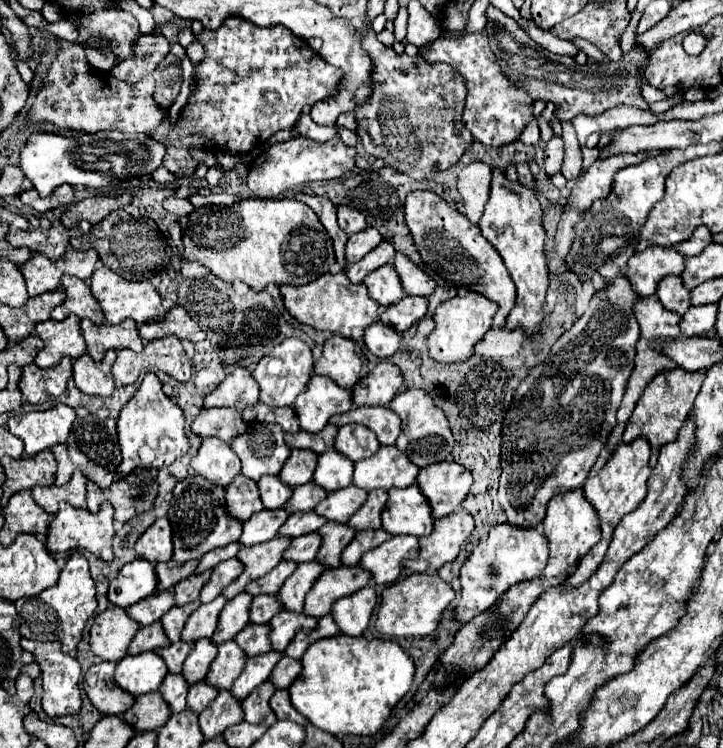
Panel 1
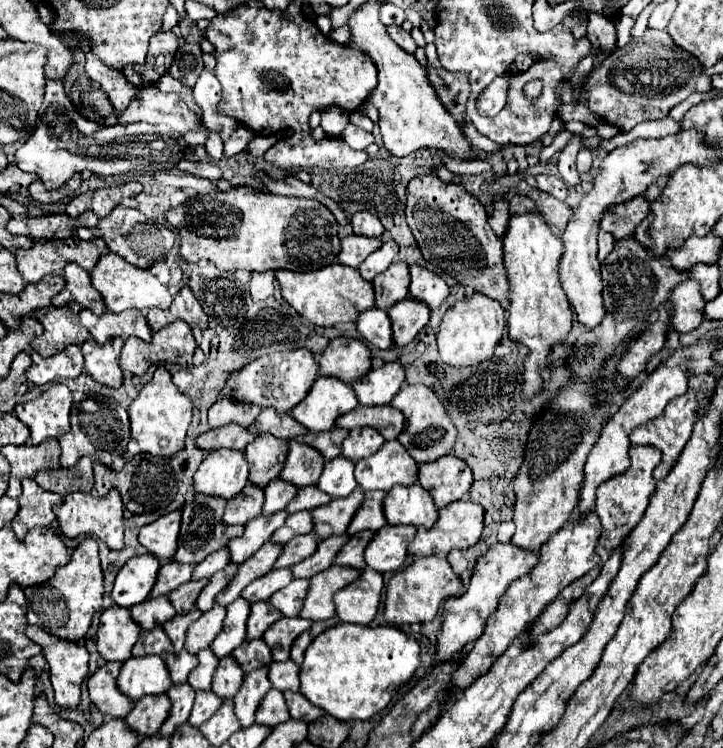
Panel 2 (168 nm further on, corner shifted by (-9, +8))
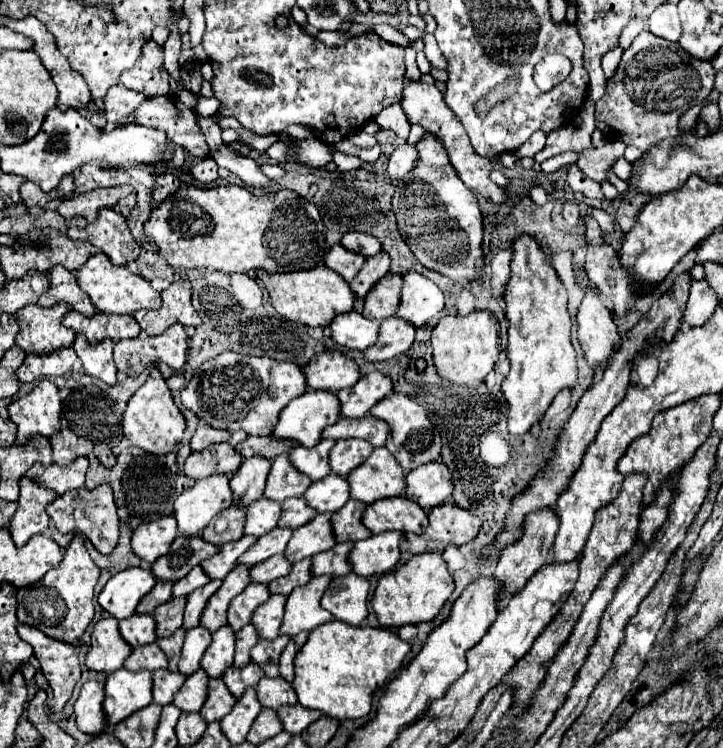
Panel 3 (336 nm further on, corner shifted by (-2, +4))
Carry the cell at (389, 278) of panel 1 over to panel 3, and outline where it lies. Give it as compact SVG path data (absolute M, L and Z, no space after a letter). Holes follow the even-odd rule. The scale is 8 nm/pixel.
M386 274L370 294L364 298L364 310L362 314L368 318L384 320L388 316L394 316L400 304L400 288L402 288L402 276L400 274Z

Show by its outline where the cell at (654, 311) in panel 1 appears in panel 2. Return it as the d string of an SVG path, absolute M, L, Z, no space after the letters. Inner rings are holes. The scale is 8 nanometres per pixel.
M685 280L671 292L671 302L675 304L675 314L671 324L677 332L685 334L695 330L705 320L705 298L701 296L701 286L697 280Z

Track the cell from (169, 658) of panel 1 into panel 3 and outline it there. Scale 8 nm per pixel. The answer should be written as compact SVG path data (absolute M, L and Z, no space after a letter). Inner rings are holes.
M156 670L154 674L154 700L156 704L164 706L164 704L170 704L176 690L182 686L182 682L186 680L186 676L182 676L180 672L170 672L170 670Z

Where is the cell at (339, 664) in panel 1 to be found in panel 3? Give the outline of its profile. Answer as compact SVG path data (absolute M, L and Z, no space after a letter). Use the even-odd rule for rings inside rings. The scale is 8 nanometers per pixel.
M332 620L324 626L318 626L310 632L306 644L296 654L296 678L292 682L298 702L306 708L320 710L326 716L338 718L338 720L358 720L366 718L372 710L372 698L374 690L382 686L396 670L402 668L402 662L406 654L410 652L410 644L400 640L398 634L386 630L386 628L362 628L362 626L350 626L338 620Z

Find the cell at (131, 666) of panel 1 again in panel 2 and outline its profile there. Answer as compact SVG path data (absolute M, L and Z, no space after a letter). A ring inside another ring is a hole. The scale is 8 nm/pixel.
M129 658L123 662L117 676L117 686L121 694L133 702L143 696L165 694L171 688L169 670L165 670L163 658Z

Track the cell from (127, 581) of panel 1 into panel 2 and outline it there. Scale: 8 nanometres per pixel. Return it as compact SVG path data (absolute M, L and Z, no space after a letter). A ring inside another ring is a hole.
M143 554L137 558L131 558L117 574L115 586L113 586L113 602L117 606L131 608L143 600L147 600L157 572L159 572L159 560L153 554Z

